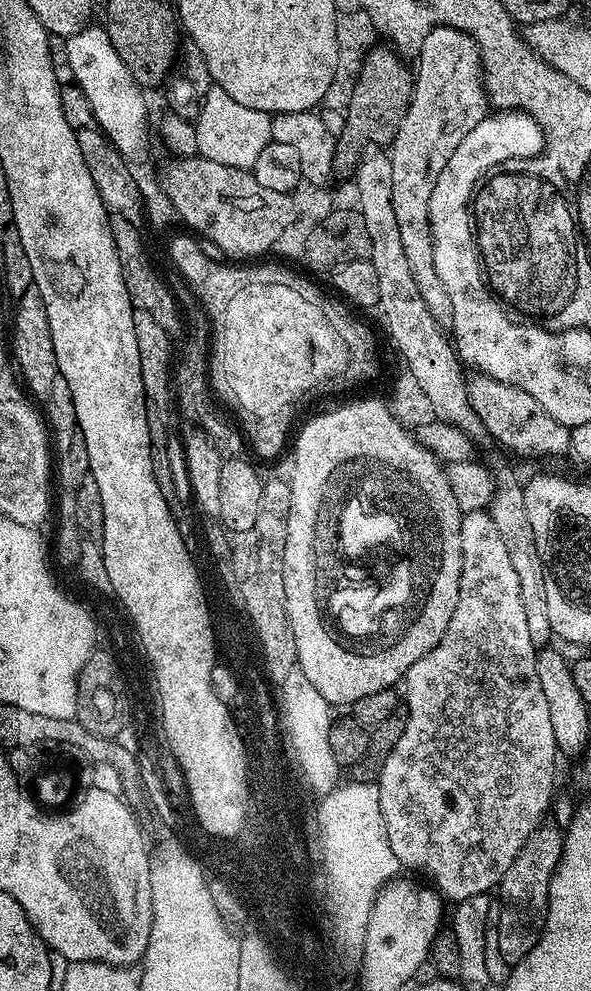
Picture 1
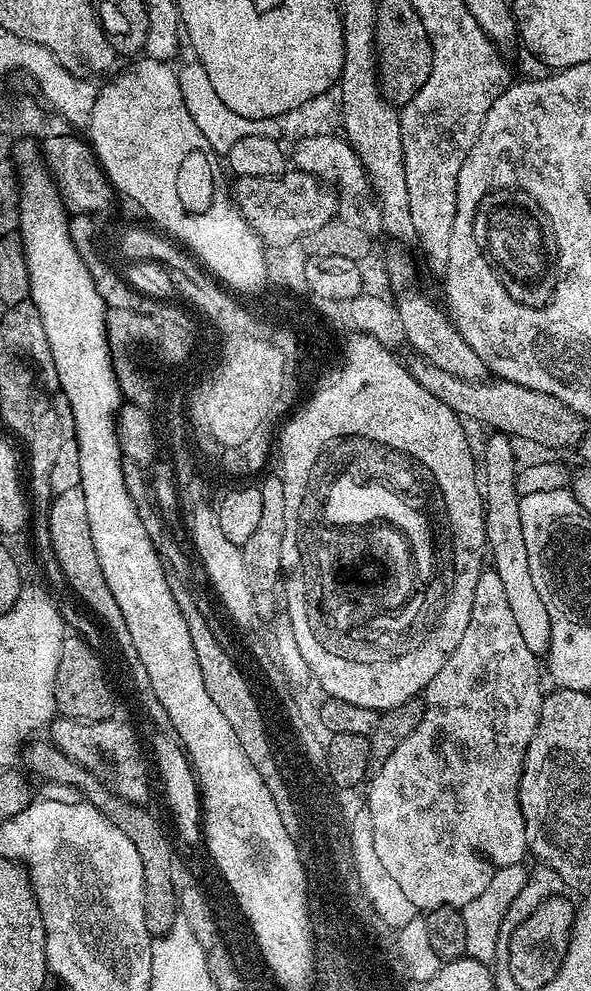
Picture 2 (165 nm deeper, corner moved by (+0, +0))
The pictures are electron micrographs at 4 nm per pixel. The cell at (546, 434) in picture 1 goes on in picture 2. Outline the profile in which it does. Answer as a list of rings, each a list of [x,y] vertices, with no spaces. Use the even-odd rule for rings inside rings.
[[[412,292],[409,296],[401,298],[395,305],[400,320],[399,331],[404,332],[408,344],[415,355],[421,356],[423,360],[430,361],[434,366],[446,370],[455,376],[463,376],[466,380],[478,380],[485,375],[486,369],[482,358],[470,350],[466,338],[452,323],[447,311],[436,304],[431,304],[424,296],[418,296]]]

